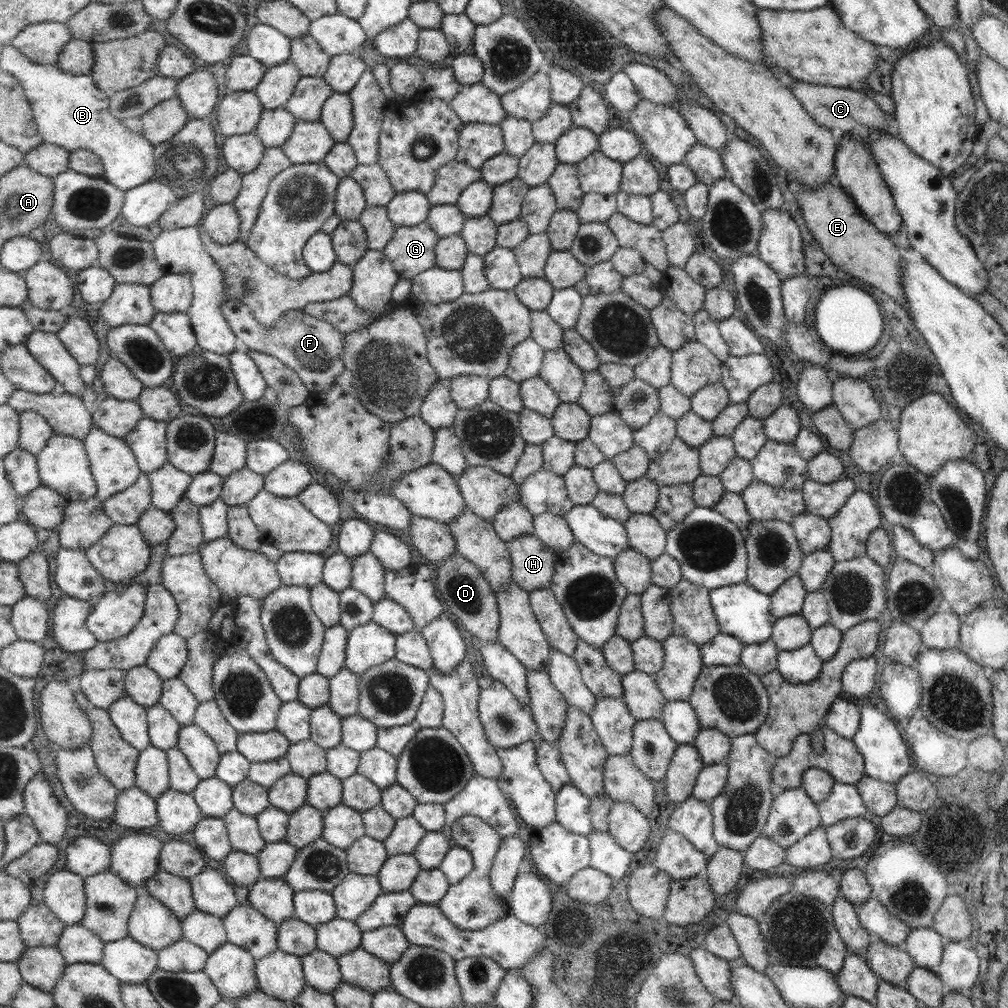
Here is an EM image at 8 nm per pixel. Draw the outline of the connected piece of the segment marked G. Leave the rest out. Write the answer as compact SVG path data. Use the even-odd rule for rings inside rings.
M427 221L417 226L399 226L384 252L392 260L393 266L400 272L400 278L412 280L418 274L436 266L436 246L440 239L441 236L432 229Z

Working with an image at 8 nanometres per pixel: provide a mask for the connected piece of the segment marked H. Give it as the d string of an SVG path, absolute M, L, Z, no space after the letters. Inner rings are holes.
M534 533L507 542L512 556L512 581L529 593L550 588L555 577L556 553Z

